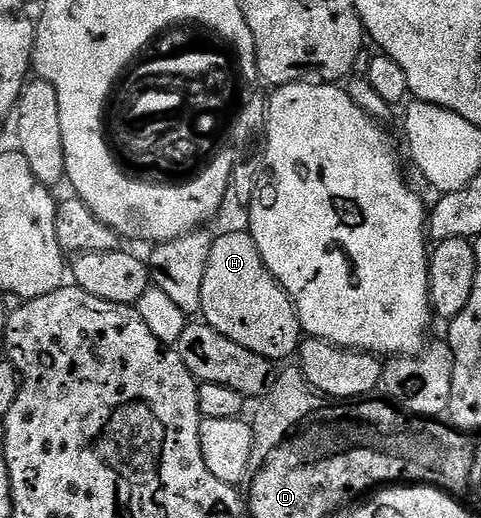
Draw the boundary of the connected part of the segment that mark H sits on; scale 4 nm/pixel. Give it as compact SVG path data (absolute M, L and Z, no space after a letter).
M244 229L229 230L226 234L218 233L214 237L211 256L207 256L207 272L203 272L203 296L199 314L208 326L215 328L215 332L223 332L227 340L243 344L243 348L269 359L273 364L284 358L292 359L303 341L301 321L293 302L285 289L277 283L275 276L271 276L263 264L263 256L259 256L255 240Z

